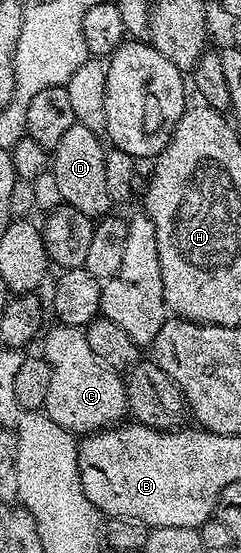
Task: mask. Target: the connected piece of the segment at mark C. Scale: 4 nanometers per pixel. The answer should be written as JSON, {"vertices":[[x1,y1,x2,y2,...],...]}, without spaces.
{"vertices":[[50,327,46,331,45,351,43,357,50,366,50,389,47,390,44,411,59,426,74,434,92,434,106,428,112,428,118,422,124,421,127,416,128,398,125,393,126,381,108,364,101,363,99,358,87,346,87,338,80,327]]}

